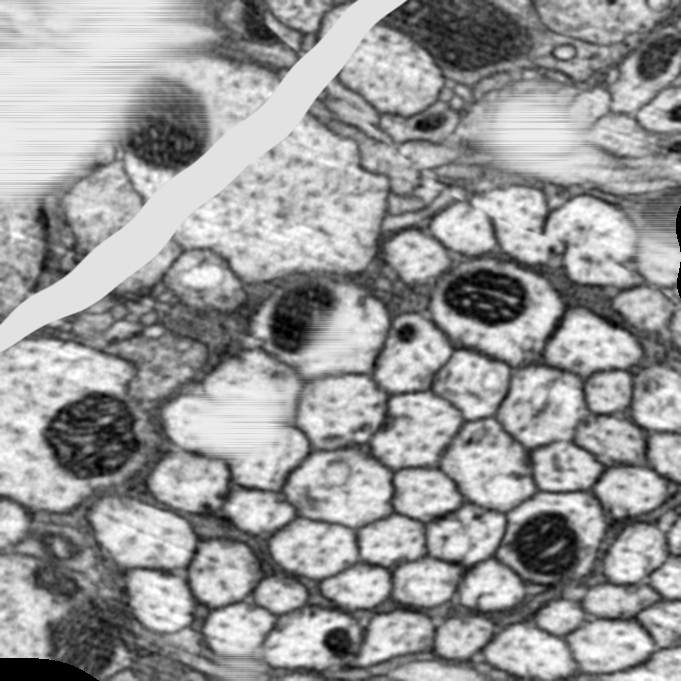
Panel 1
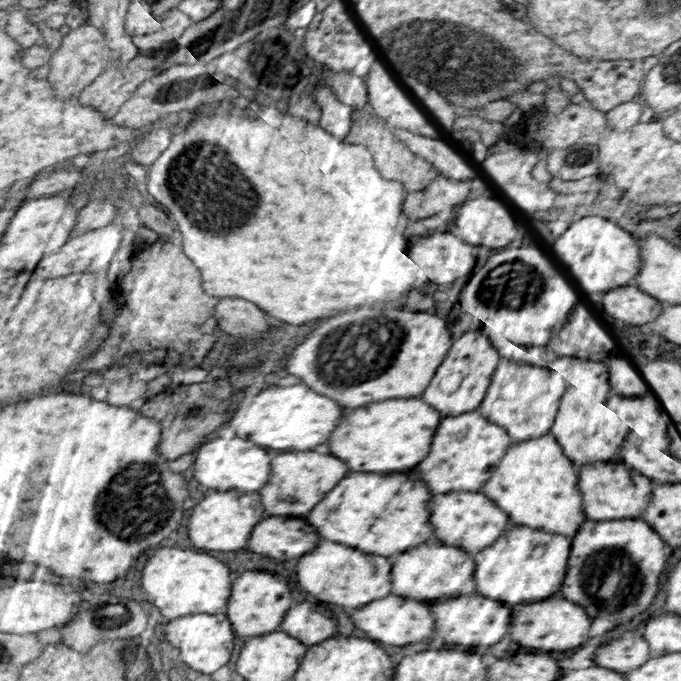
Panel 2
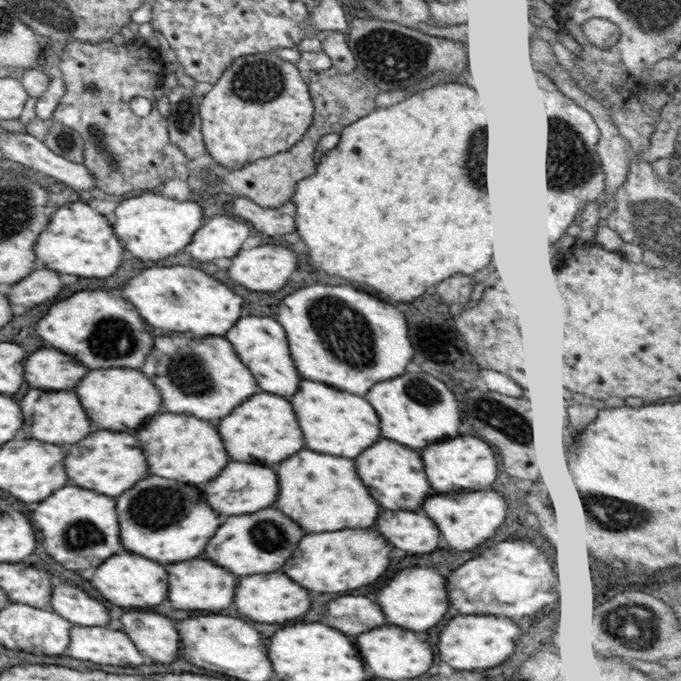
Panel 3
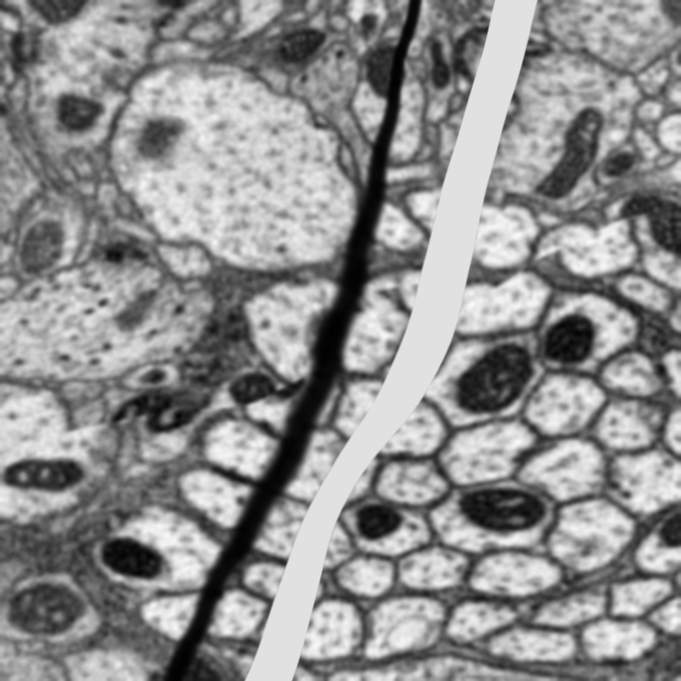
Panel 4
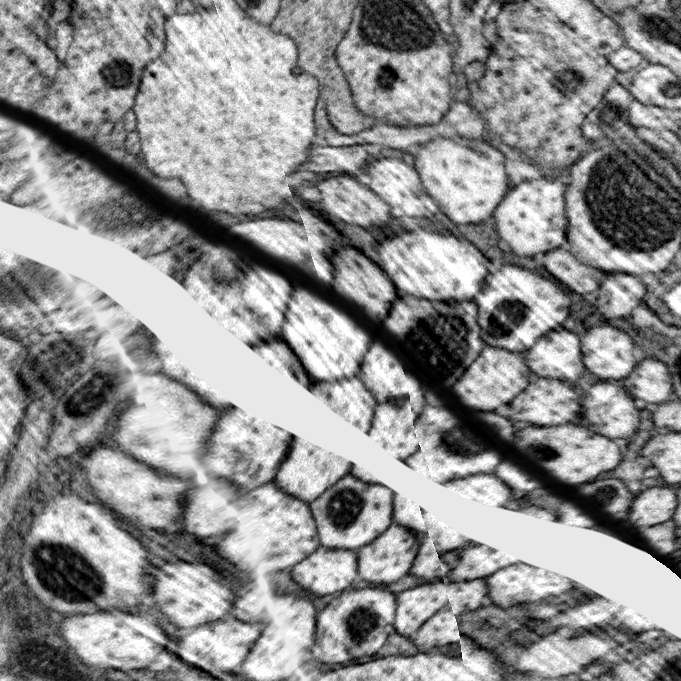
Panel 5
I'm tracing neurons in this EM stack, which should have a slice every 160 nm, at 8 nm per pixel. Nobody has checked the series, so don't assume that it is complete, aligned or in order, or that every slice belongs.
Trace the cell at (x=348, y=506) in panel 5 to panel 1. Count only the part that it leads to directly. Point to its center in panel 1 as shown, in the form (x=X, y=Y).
(x=393, y=542)

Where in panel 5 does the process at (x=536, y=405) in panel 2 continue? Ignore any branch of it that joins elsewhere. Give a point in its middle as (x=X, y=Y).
(x=426, y=347)

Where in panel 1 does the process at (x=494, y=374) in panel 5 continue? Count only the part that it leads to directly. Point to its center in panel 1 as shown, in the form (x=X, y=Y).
(x=544, y=405)

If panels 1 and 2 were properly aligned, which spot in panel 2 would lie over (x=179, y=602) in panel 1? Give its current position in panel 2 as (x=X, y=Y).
(x=226, y=645)

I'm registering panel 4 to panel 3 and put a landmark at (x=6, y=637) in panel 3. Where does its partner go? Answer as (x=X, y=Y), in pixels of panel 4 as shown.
(x=659, y=657)

